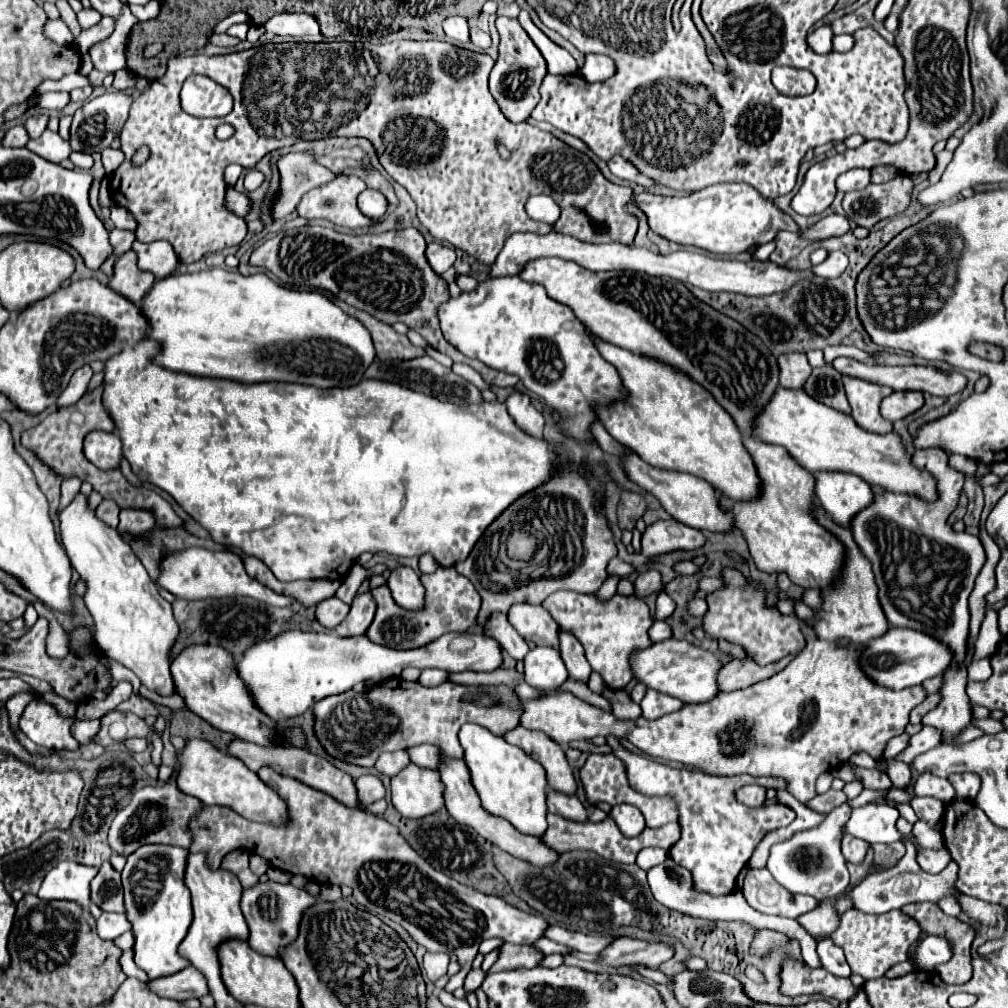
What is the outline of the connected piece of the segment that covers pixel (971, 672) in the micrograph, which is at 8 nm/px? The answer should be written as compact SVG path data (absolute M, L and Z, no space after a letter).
M990 656L982 658L982 660L974 660L968 666L968 680L988 680L992 676L992 668L990 668Z

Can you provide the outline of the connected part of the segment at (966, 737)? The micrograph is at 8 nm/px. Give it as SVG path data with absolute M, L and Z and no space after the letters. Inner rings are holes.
M970 725L968 726L968 728L962 730L962 732L958 734L958 736L956 736L956 742L960 744L967 743L981 737L982 735L984 735L984 732L982 730L973 725Z

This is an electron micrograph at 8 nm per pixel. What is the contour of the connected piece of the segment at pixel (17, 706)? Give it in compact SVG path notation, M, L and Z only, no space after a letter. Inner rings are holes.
M20 692L16 696L12 696L8 702L6 702L6 710L8 710L8 716L10 716L10 728L14 732L18 732L18 726L16 726L16 718L20 716L20 712L26 708L26 704L34 698L34 692Z

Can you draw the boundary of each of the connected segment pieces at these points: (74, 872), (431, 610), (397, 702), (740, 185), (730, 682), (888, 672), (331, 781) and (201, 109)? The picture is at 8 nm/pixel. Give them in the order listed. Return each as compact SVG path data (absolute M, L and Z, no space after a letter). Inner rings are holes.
M64 860L46 874L38 896L42 900L70 900L86 908L90 904L90 880L96 872L94 866Z
M438 568L434 574L422 574L422 584L426 588L426 604L422 610L404 610L392 596L388 586L378 586L372 590L372 596L378 604L376 618L368 628L368 638L380 646L396 650L422 648L446 632L466 632L476 624L480 612L480 594L472 582L460 576L454 568Z
M390 678L366 692L348 690L336 696L328 696L328 700L320 700L320 704L312 708L312 714L314 734L332 758L372 768L380 754L404 750L422 742L442 748L452 758L462 758L462 748L458 742L460 726L466 722L474 722L488 728L496 736L502 736L504 732L518 726L520 710L516 708L516 704L516 692L506 686L460 686L454 682L442 682L438 686L426 688L420 682ZM480 692L490 692L496 700L502 700L504 706L484 708L464 700L466 694ZM376 710L388 710L390 714L380 714Z
M746 182L716 184L688 196L656 196L642 192L634 196L634 206L646 214L650 230L658 236L714 254L740 254L754 244L774 240L780 230L798 230L794 220L784 214L772 198L762 196Z
M792 654L792 656L784 656L784 658L780 658L778 662L772 662L772 664L768 664L768 666L760 666L760 664L756 664L750 656L744 656L744 658L740 658L740 660L732 660L732 662L728 662L728 664L720 670L720 676L718 676L718 680L720 680L720 690L722 690L722 692L740 690L740 688L748 688L748 686L752 686L752 684L756 684L756 682L760 682L760 680L766 680L766 678L774 676L776 672L780 672L780 670L794 658L794 656L796 656L796 654Z
M890 628L882 638L872 640L868 648L862 652L862 668L864 672L880 686L888 686L892 690L902 690L910 686L918 686L928 678L944 674L954 660L954 652L940 640L910 628Z
M234 740L230 746L228 746L228 754L240 758L252 772L258 772L262 766L268 766L272 768L274 772L282 774L282 776L288 776L288 778L296 778L300 780L302 784L310 786L310 788L316 788L320 792L326 792L330 794L332 798L340 800L342 804L348 804L352 808L358 808L358 802L356 802L356 786L354 786L354 780L338 770L336 766L332 766L328 760L316 756L316 754L310 754L308 750L304 748L288 748L288 746L282 746L282 744L272 744L272 746L260 746L260 744L252 744L252 742L244 742L244 740Z
M190 76L182 86L180 104L184 112L195 117L224 117L232 110L232 96L206 76Z

